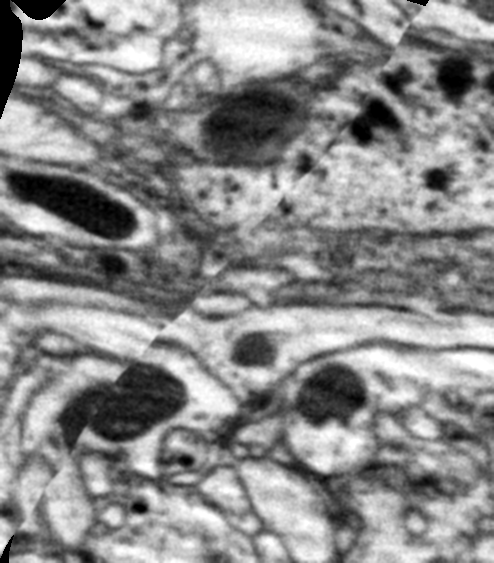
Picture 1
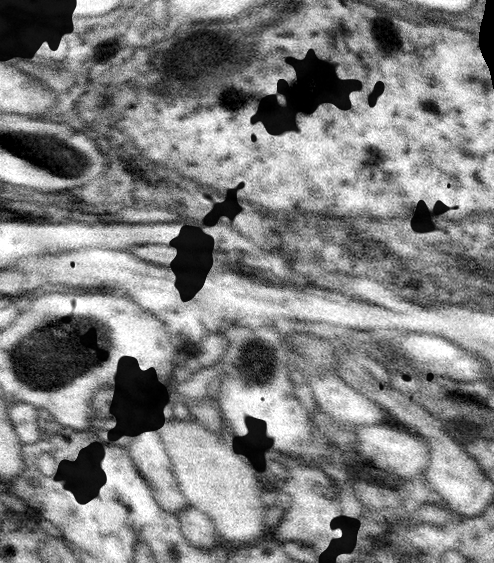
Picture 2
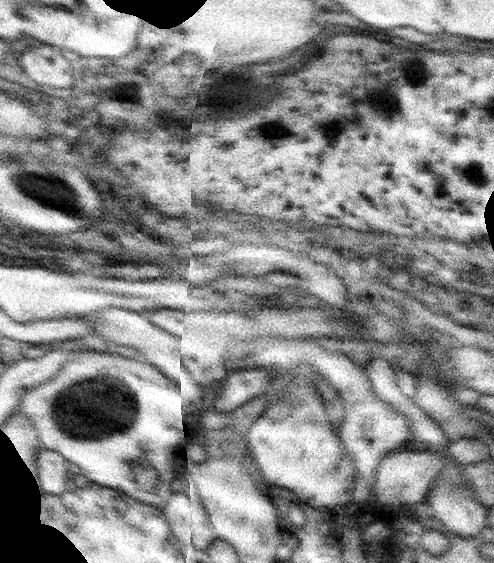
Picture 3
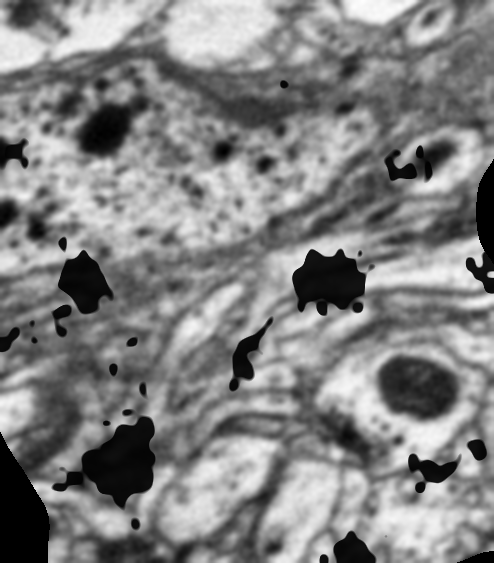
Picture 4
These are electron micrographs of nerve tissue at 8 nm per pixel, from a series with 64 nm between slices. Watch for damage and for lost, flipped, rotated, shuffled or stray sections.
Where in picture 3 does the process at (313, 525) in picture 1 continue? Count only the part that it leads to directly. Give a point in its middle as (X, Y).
(235, 507)

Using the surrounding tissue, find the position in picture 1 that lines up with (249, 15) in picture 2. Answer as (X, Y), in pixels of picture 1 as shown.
(292, 75)

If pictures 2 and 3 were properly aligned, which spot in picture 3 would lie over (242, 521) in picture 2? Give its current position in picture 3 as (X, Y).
(264, 556)

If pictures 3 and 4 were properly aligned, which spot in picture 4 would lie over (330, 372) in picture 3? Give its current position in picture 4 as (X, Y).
(200, 411)

